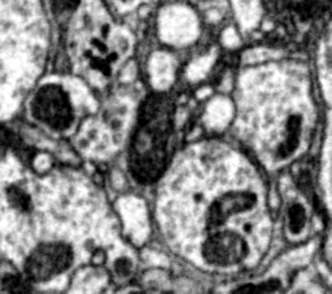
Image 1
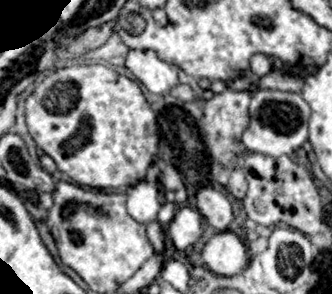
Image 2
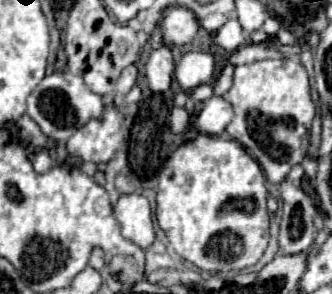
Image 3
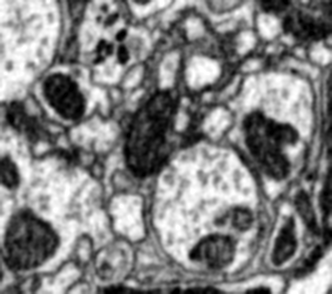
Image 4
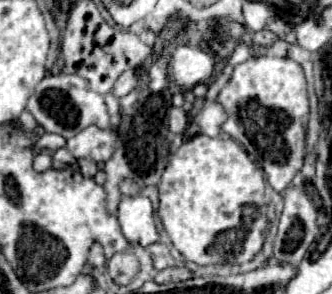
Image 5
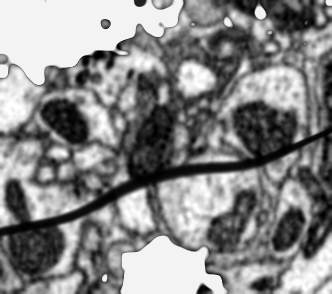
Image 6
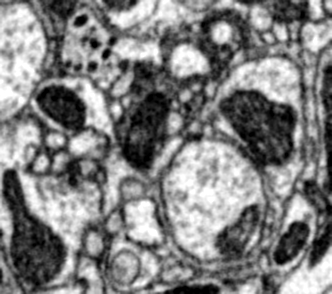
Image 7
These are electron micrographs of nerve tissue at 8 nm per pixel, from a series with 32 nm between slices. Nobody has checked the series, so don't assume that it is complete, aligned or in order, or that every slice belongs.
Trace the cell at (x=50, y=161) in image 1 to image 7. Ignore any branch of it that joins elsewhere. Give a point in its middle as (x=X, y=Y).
(x=42, y=163)

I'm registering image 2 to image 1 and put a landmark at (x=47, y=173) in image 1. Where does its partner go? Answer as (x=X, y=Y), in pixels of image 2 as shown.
(x=249, y=58)

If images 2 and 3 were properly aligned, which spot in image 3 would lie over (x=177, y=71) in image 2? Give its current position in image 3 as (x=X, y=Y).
(x=114, y=203)

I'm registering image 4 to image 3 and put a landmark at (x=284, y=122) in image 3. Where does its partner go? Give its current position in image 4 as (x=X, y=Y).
(x=286, y=136)

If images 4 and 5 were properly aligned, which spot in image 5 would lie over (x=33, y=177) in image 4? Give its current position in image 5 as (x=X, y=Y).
(x=37, y=192)

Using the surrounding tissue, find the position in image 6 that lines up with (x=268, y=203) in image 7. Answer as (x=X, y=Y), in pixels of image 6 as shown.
(x=263, y=190)

